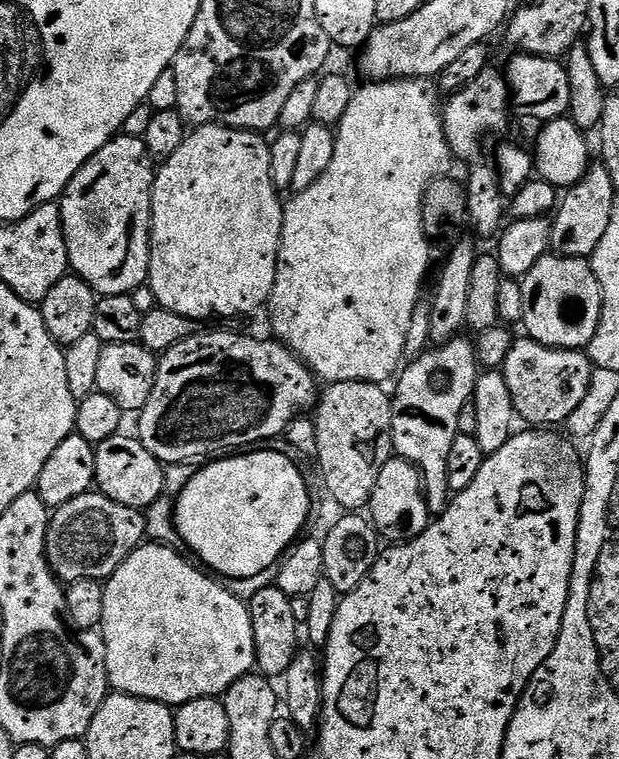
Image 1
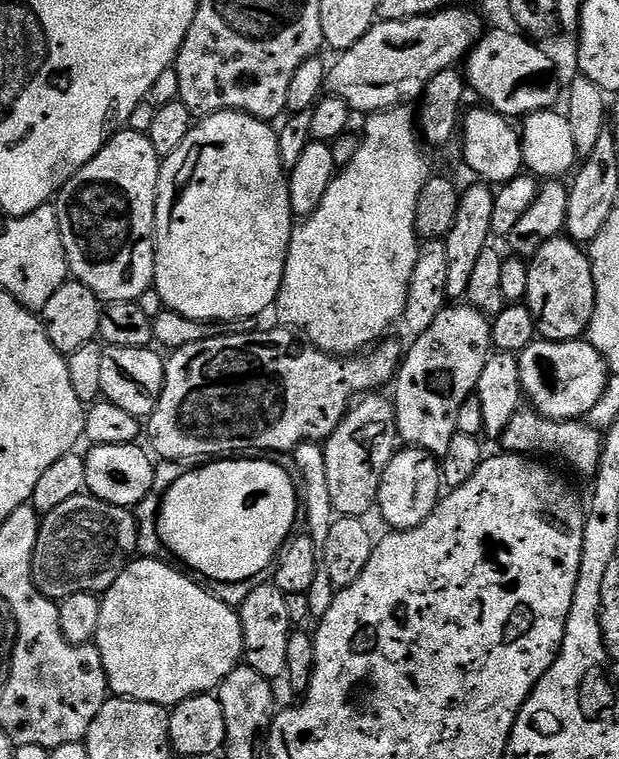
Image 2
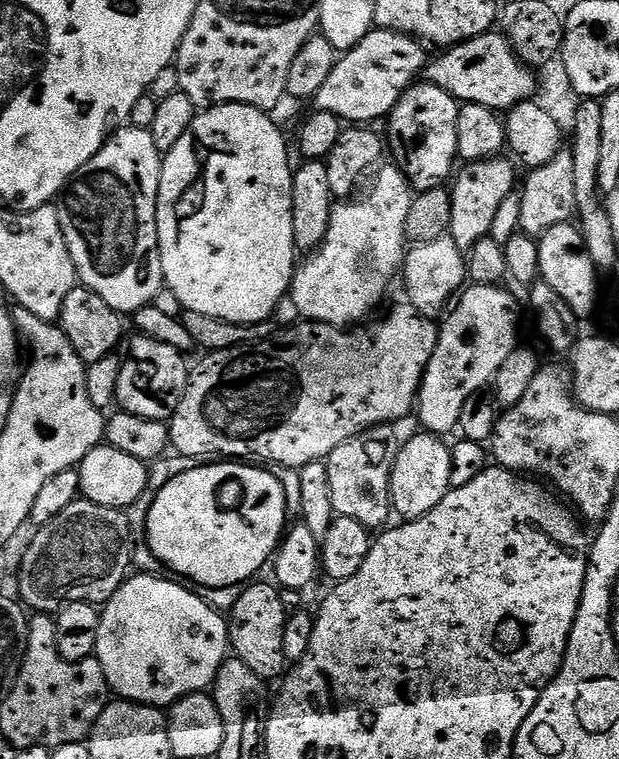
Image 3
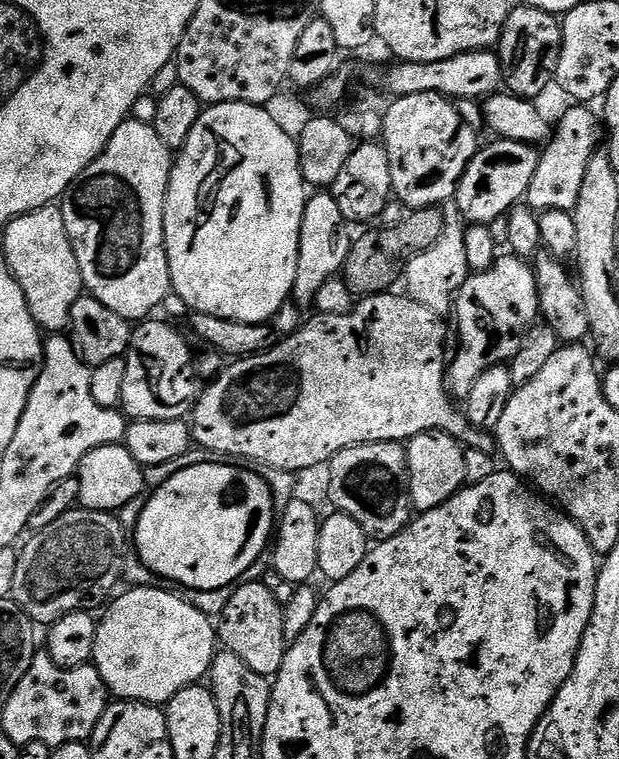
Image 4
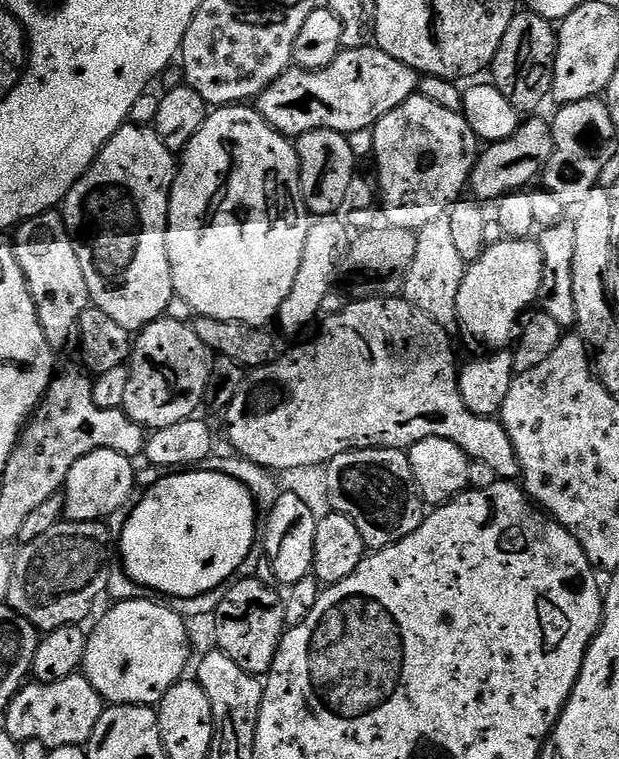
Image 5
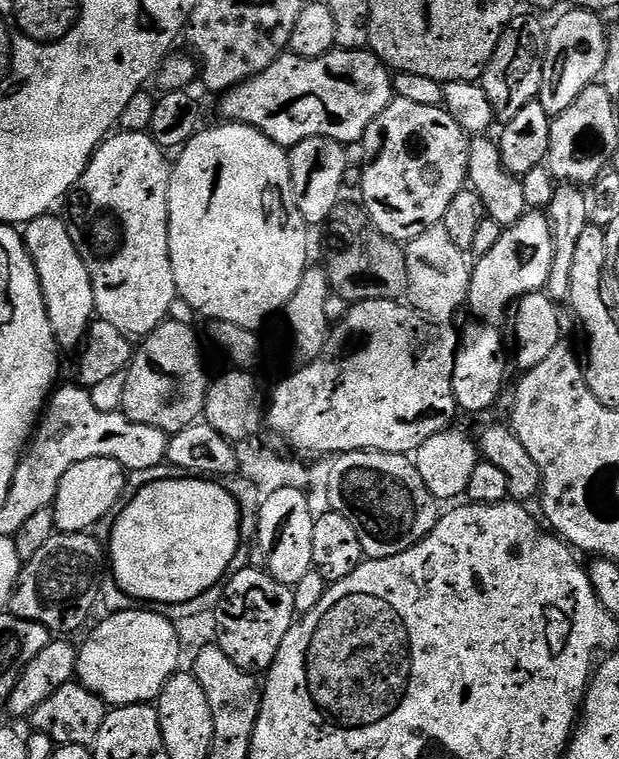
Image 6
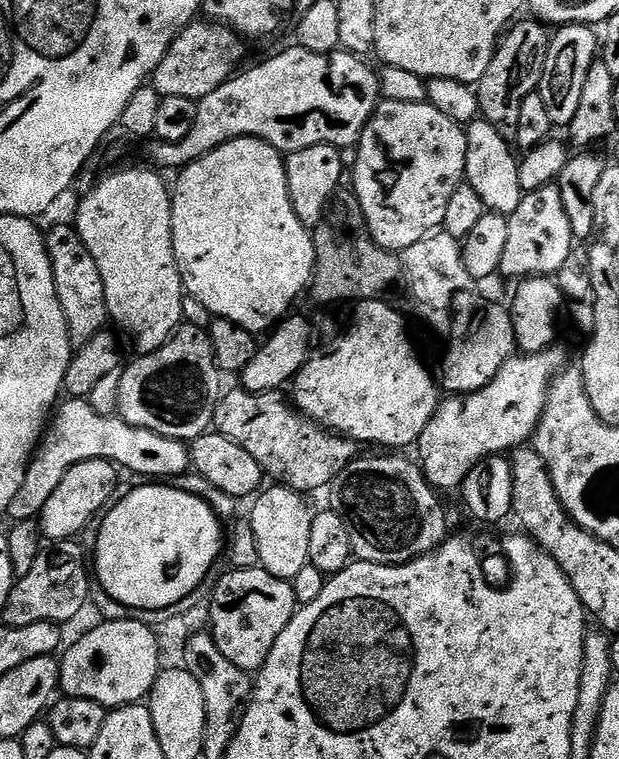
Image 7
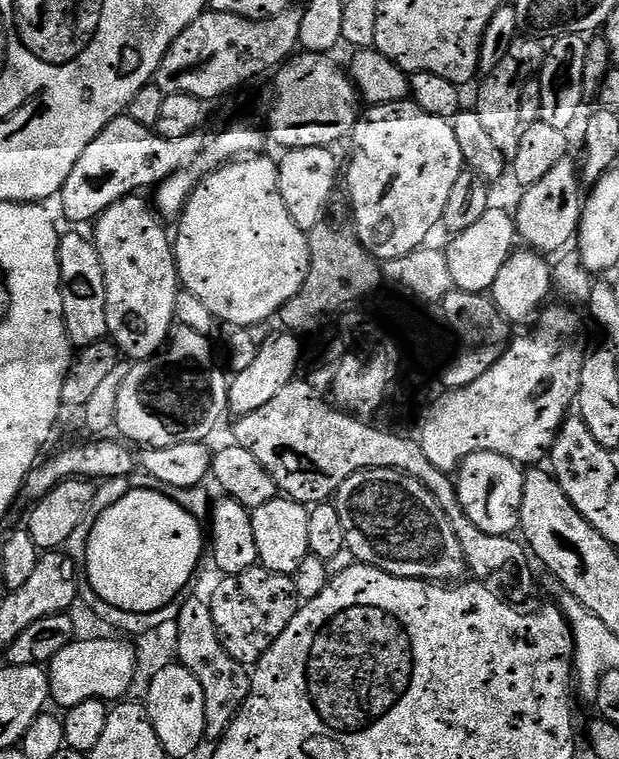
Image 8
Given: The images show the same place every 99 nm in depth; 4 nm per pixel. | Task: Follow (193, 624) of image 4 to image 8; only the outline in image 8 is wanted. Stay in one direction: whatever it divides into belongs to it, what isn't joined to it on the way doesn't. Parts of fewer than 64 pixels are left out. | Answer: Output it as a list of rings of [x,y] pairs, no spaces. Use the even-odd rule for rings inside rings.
[[[78,640],[67,644],[47,665],[48,690],[53,701],[61,704],[61,709],[67,710],[78,706],[78,702],[87,700],[103,700],[105,702],[116,702],[127,697],[132,690],[132,679],[136,673],[136,650],[131,643],[124,640]]]

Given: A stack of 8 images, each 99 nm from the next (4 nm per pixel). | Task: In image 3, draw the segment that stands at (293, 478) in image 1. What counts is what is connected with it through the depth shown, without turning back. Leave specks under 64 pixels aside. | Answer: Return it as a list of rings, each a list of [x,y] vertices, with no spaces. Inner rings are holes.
[[[204,462],[199,468],[178,474],[152,496],[152,505],[147,505],[146,508],[146,545],[165,569],[173,568],[177,577],[189,576],[193,585],[232,588],[235,584],[247,585],[255,577],[252,575],[267,560],[269,563],[275,557],[289,523],[288,496],[284,493],[279,478],[274,473],[267,472],[272,470],[264,466],[251,468],[248,464],[251,463]]]

